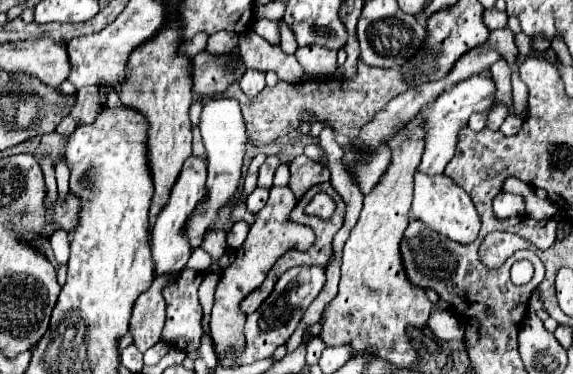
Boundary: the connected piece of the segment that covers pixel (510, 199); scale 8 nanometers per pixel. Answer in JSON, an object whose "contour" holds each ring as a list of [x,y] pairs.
{"contour":[[[498,192],[494,198],[494,216],[498,220],[514,218],[514,216],[524,216],[526,214],[526,202],[524,196],[520,194],[510,194],[510,192]]]}

